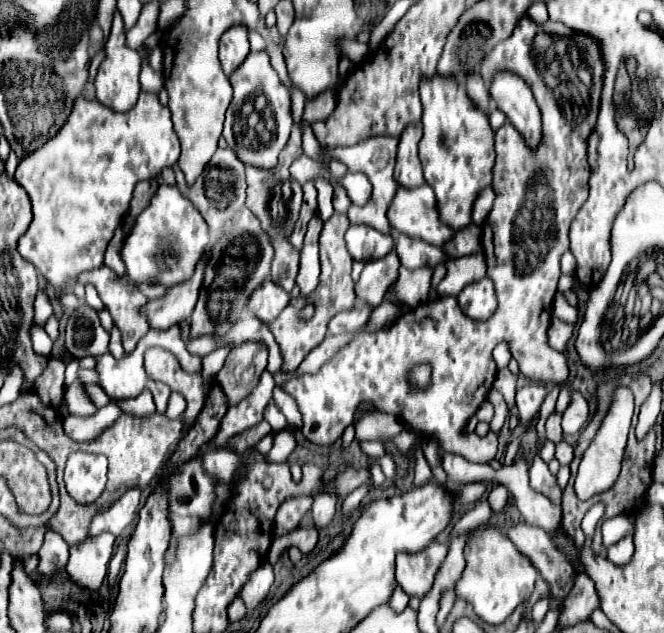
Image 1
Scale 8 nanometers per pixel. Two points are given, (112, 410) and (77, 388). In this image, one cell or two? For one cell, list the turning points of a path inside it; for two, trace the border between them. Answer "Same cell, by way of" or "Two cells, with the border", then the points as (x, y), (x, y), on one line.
Two cells, with the border (63, 417), (69, 415), (78, 415), (86, 417), (95, 415), (95, 413), (97, 413), (98, 410)

